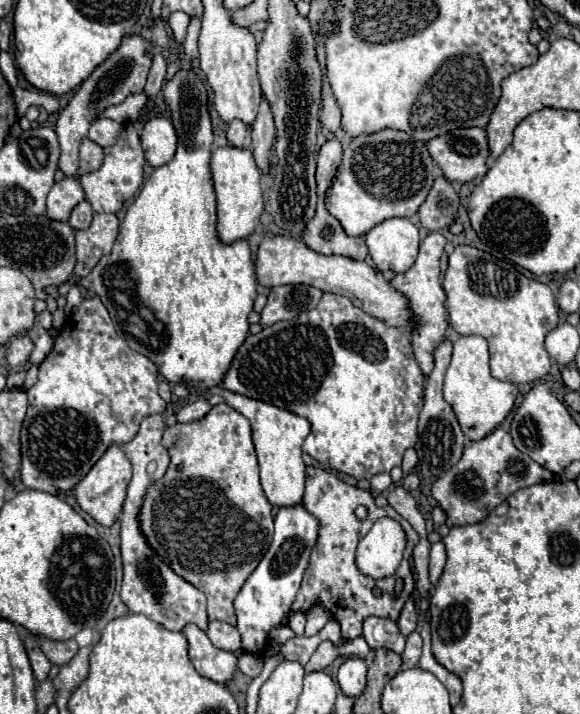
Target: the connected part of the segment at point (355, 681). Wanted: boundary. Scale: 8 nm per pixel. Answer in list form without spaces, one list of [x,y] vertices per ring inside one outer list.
[[[346,658],[338,670],[338,684],[346,696],[360,696],[366,684],[366,662],[362,658]]]

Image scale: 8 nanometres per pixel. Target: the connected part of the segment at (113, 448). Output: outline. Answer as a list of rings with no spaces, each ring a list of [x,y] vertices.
[[[110,444],[104,456],[90,468],[90,472],[76,484],[76,500],[84,512],[88,512],[98,524],[102,526],[112,526],[114,520],[120,514],[120,508],[126,498],[126,488],[128,480],[132,478],[132,466],[130,460],[126,458],[124,450],[118,444]]]

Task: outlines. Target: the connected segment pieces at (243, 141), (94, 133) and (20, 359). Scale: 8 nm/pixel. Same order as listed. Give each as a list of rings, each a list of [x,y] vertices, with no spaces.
[[[232,120],[228,124],[228,142],[236,146],[250,146],[250,130],[242,120]]]
[[[100,118],[92,124],[90,132],[88,132],[88,138],[92,142],[96,142],[98,146],[102,148],[108,148],[112,144],[116,144],[118,136],[120,136],[120,130],[122,130],[122,124],[110,120],[110,118]]]
[[[28,334],[16,336],[16,338],[12,340],[12,344],[10,344],[10,348],[8,348],[8,354],[6,354],[8,364],[10,364],[10,366],[26,364],[28,358],[30,358],[30,354],[32,354],[32,350],[34,350],[34,342],[32,342],[32,338],[30,338]]]

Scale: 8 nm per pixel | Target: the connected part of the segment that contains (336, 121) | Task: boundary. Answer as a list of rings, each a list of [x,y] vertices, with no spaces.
[[[326,96],[324,98],[324,106],[322,106],[322,126],[330,132],[336,132],[342,124],[340,124],[340,108],[336,104],[334,96]]]

